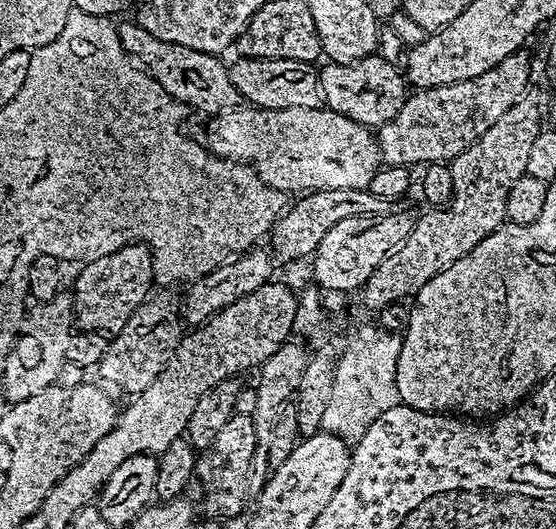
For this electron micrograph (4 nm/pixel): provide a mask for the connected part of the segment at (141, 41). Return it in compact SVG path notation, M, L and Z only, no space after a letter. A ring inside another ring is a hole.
M136 21L118 22L117 32L126 53L144 67L152 79L159 81L159 85L163 85L163 89L167 89L173 99L184 103L186 108L206 111L206 116L212 117L221 111L233 111L242 106L239 89L235 89L229 67L221 55L187 49L187 45L175 45L171 41L159 41L151 37L151 33L147 33L147 29L140 27Z

